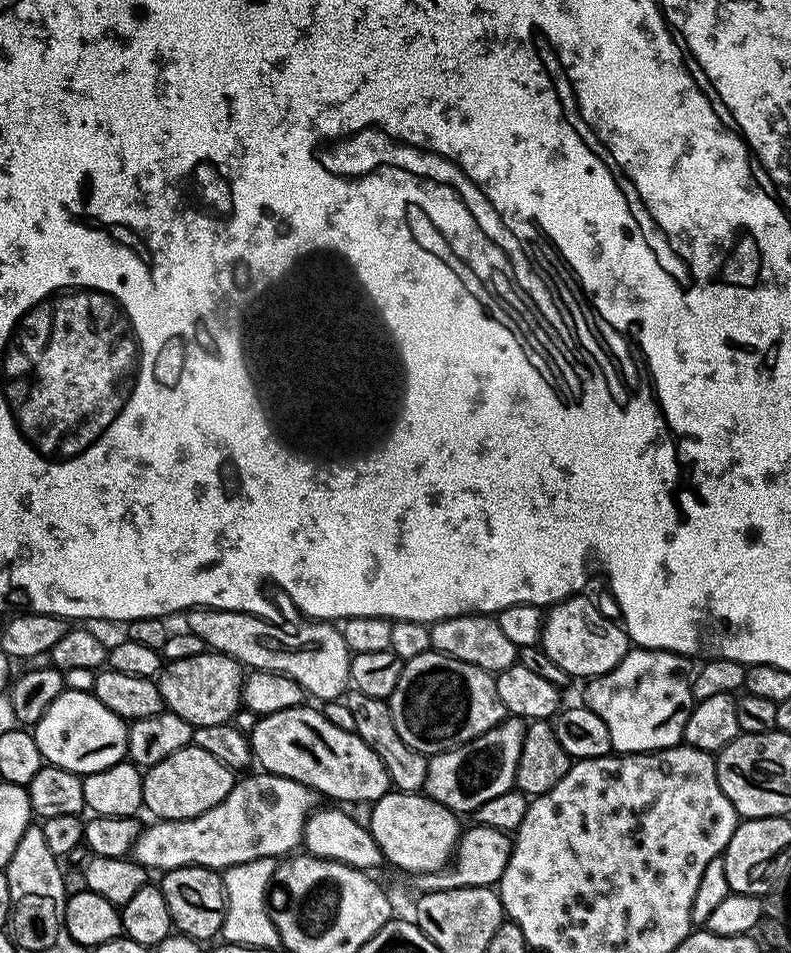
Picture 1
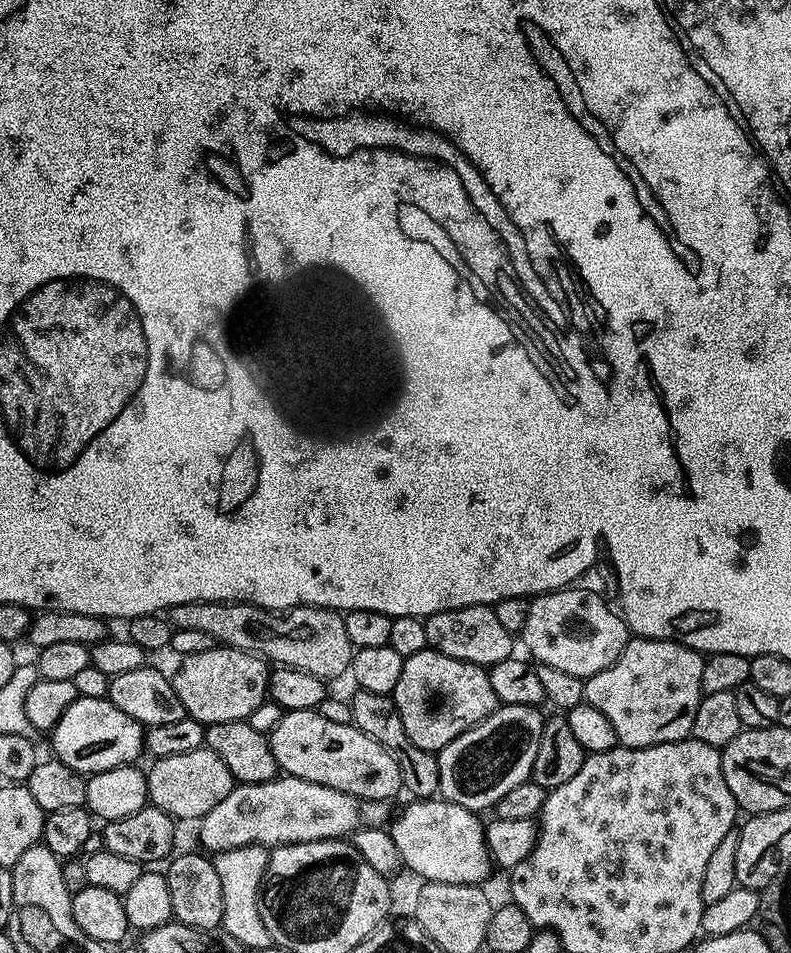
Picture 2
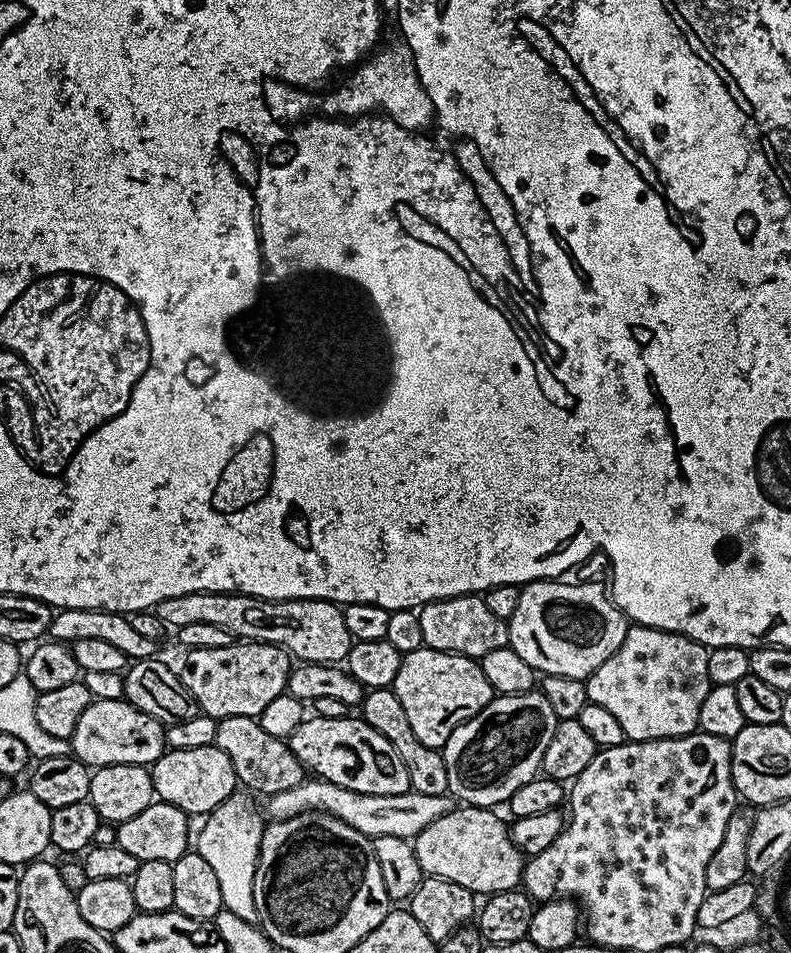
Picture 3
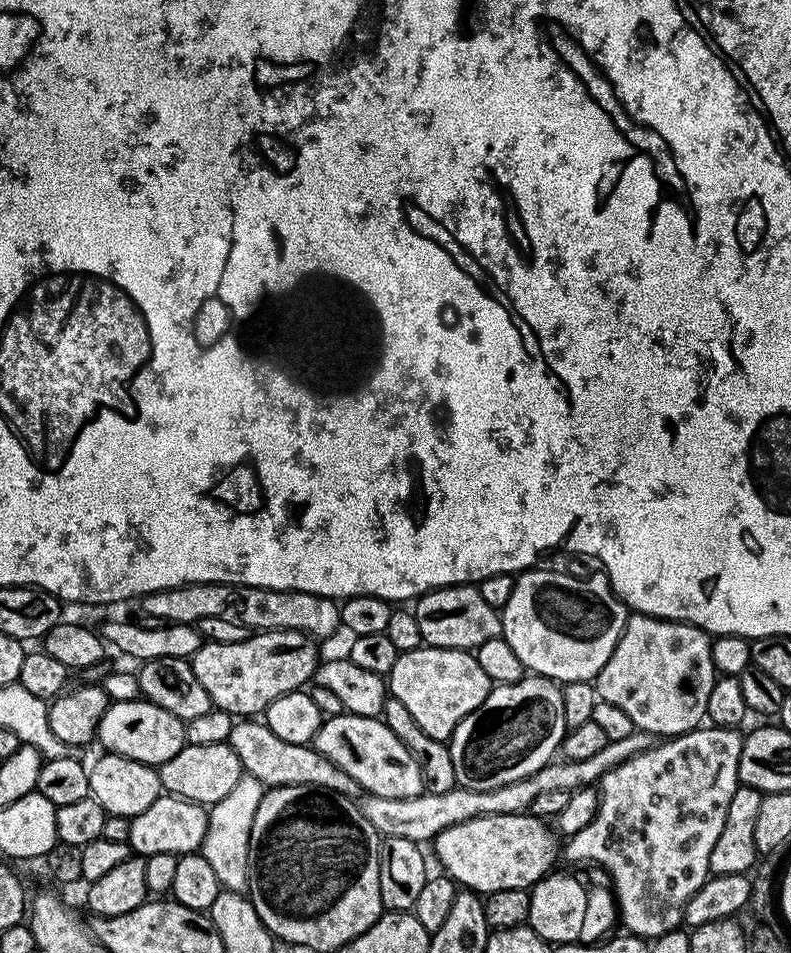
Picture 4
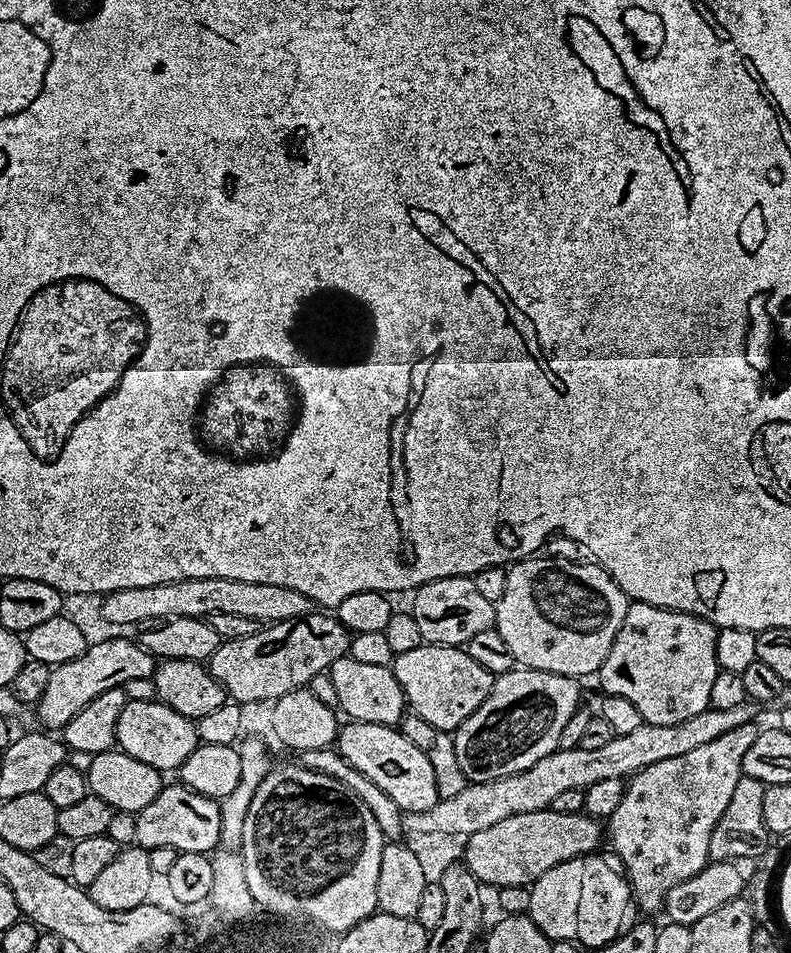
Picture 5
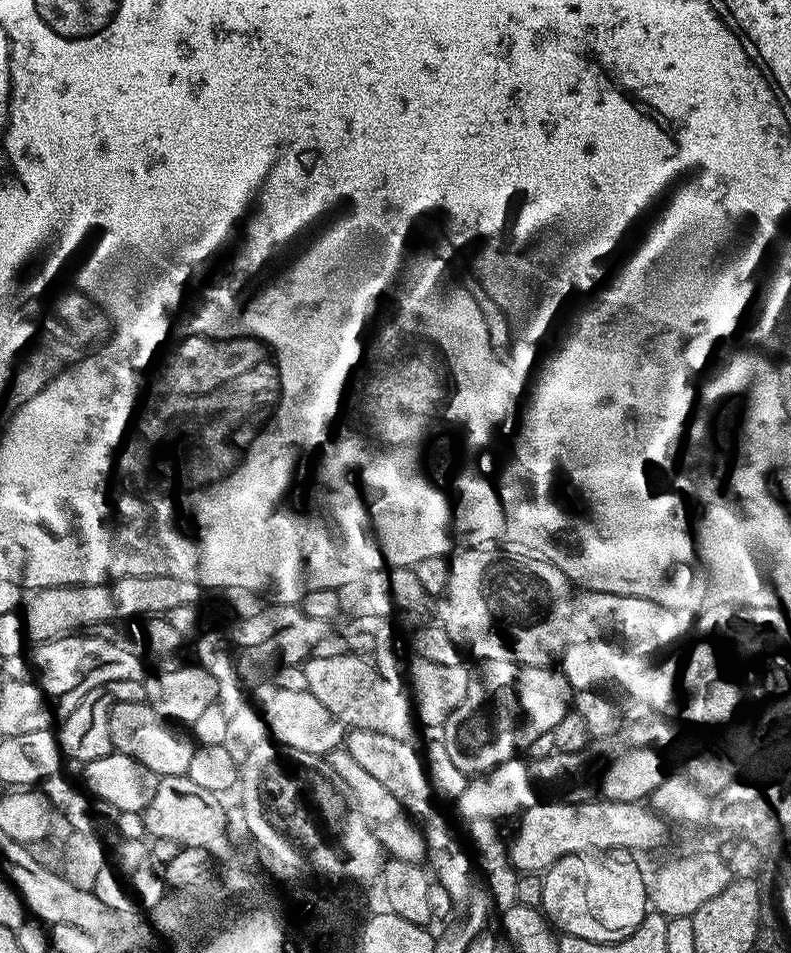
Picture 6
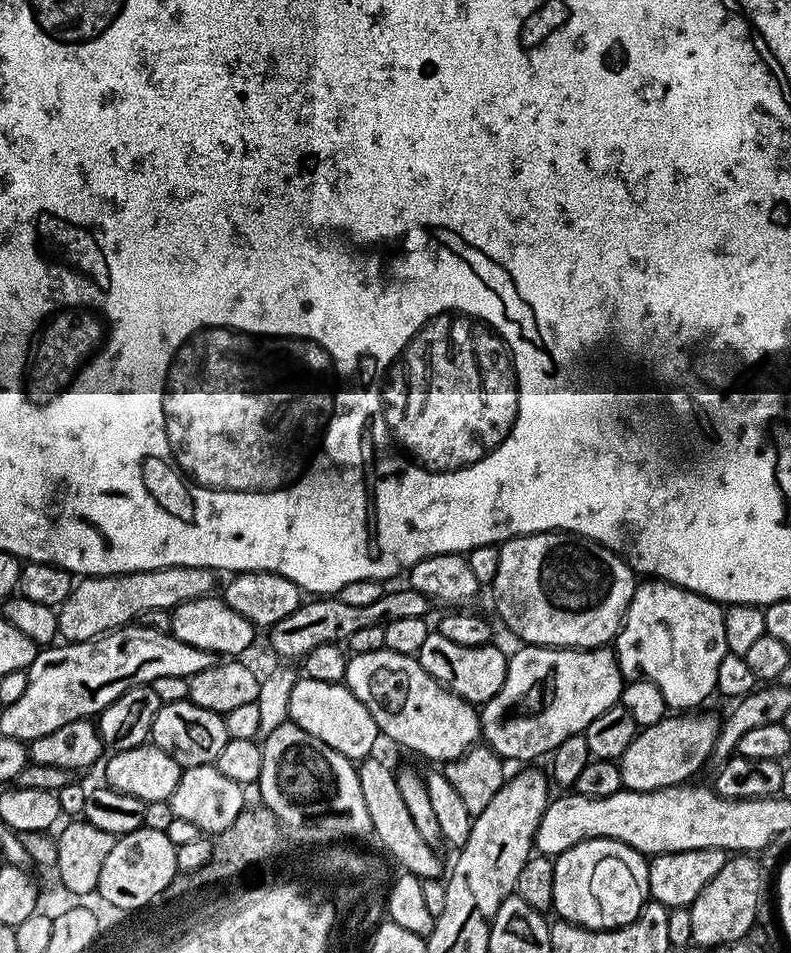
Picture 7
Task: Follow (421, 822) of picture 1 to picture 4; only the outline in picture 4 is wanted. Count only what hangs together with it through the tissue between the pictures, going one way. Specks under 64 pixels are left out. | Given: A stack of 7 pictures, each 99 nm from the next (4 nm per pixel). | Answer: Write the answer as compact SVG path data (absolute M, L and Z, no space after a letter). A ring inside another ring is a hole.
M523 812L514 814L498 814L497 816L479 816L470 818L470 822L458 822L458 826L450 826L450 830L442 830L434 841L436 856L445 873L456 881L461 889L470 892L487 894L498 890L531 889L543 876L553 871L552 864L558 860L558 836L555 831L540 817Z

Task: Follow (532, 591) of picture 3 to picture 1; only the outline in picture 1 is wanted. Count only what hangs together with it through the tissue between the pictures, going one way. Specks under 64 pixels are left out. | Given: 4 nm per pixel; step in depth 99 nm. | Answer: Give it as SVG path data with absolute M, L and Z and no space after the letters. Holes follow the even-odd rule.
M577 594L551 605L544 617L544 629L540 635L539 647L572 678L591 678L614 670L614 666L622 662L630 647L628 634L623 627L617 621L615 624L610 617L603 616L596 609L595 602L586 597Z

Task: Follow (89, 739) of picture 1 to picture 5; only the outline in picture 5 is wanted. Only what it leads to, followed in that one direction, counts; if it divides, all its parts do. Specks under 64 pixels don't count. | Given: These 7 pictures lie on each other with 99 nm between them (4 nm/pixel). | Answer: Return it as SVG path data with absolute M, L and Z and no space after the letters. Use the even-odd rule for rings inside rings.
M157 699L150 702L129 700L122 710L122 718L118 718L116 744L119 751L138 758L138 762L146 762L146 766L154 766L161 773L168 774L171 768L172 771L180 769L182 762L186 762L198 747L196 721L178 714L178 710L161 704Z

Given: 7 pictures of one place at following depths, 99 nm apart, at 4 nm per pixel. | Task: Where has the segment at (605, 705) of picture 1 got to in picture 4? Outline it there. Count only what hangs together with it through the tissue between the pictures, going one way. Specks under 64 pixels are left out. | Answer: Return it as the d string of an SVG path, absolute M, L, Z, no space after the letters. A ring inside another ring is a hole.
M629 615L616 649L610 654L606 666L602 666L596 675L597 697L610 702L610 706L618 706L618 710L623 710L630 717L633 729L648 732L653 738L671 738L681 736L683 732L692 732L705 723L708 714L706 702L710 702L710 690L714 690L714 682L718 678L712 661L712 642L713 637L709 633L682 620Z

